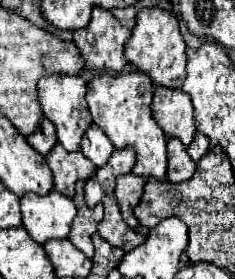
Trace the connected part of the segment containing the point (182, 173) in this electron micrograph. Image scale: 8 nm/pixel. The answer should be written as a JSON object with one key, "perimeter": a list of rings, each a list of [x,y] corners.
{"perimeter":[[[169,138],[167,142],[167,158],[169,158],[169,168],[167,168],[167,180],[173,184],[185,182],[195,174],[195,162],[187,154],[187,148],[177,140]]]}

